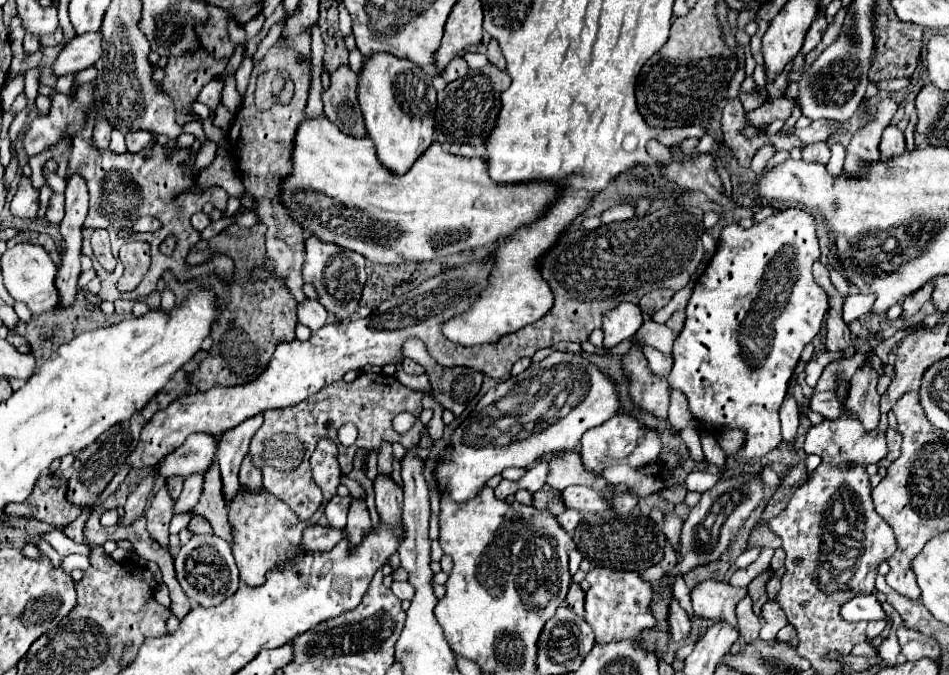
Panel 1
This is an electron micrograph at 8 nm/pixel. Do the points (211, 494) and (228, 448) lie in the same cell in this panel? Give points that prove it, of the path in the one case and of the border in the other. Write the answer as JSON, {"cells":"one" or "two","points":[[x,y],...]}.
{"cells":"two","points":[[216,456],[220,467],[222,496],[225,498],[225,503],[228,506]]}

